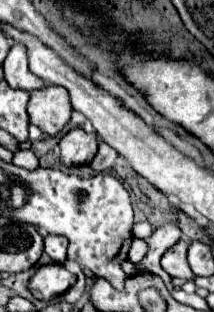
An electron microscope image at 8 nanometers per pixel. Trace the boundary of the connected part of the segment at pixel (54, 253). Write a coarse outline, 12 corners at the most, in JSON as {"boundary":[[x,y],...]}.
{"boundary":[[46,236],[46,254],[54,262],[66,260],[68,238]]}

